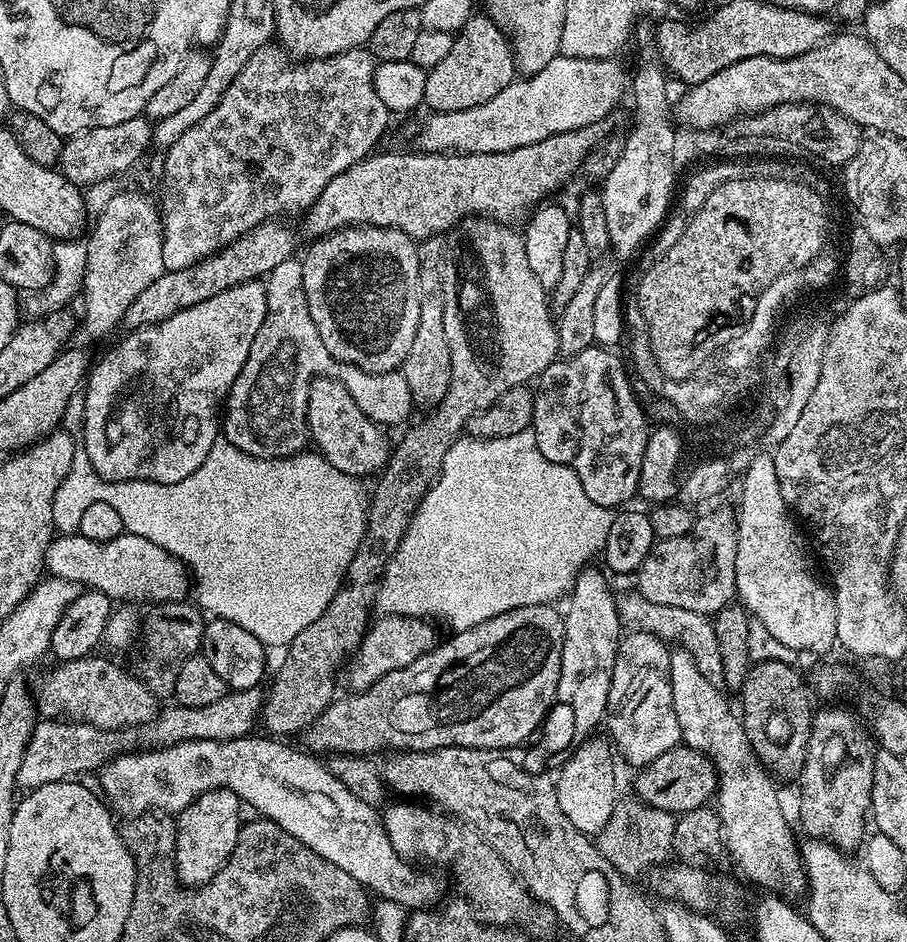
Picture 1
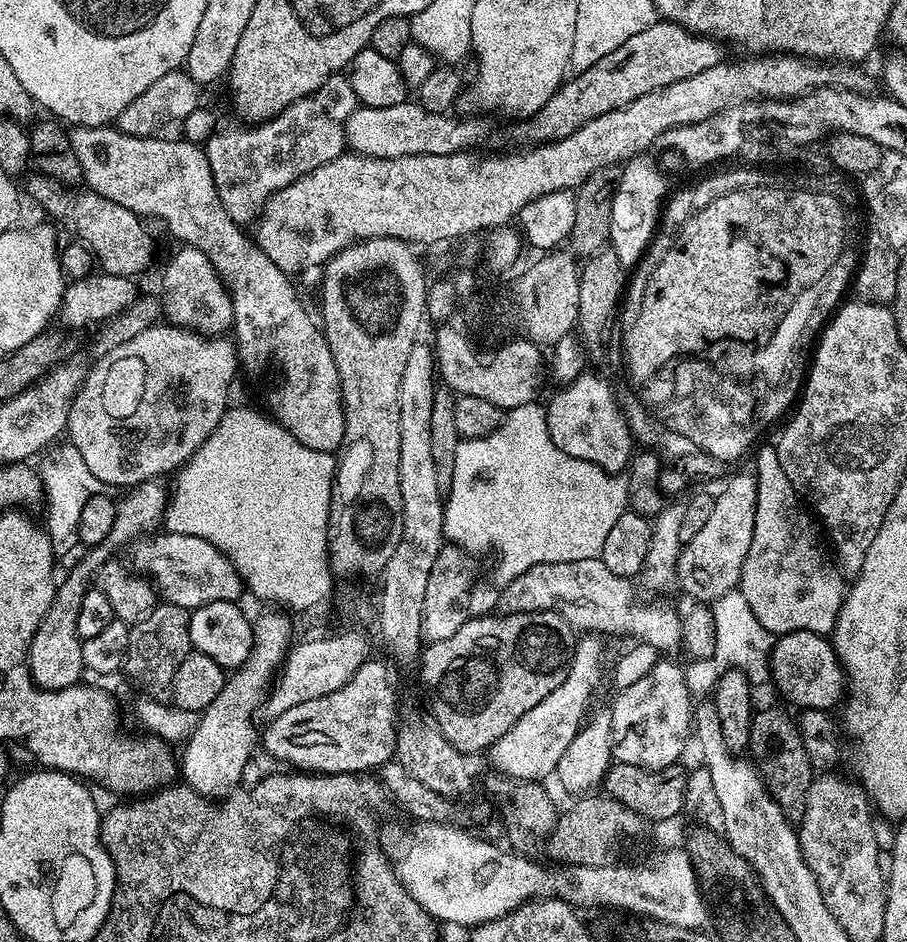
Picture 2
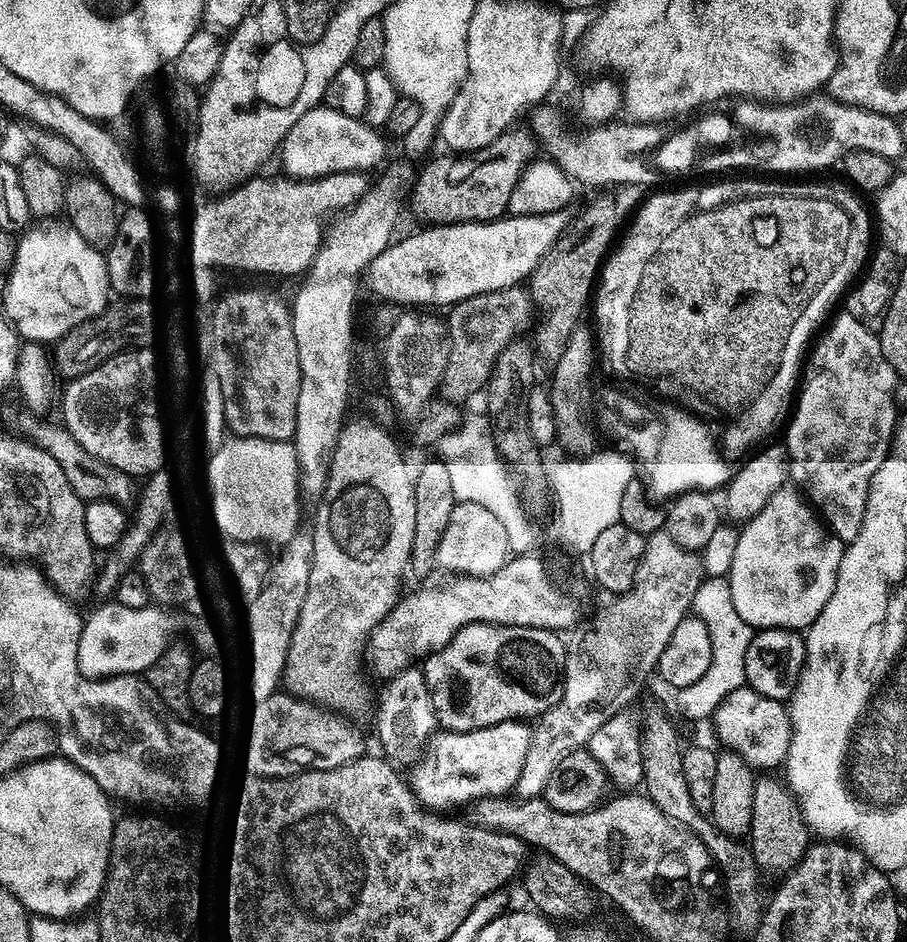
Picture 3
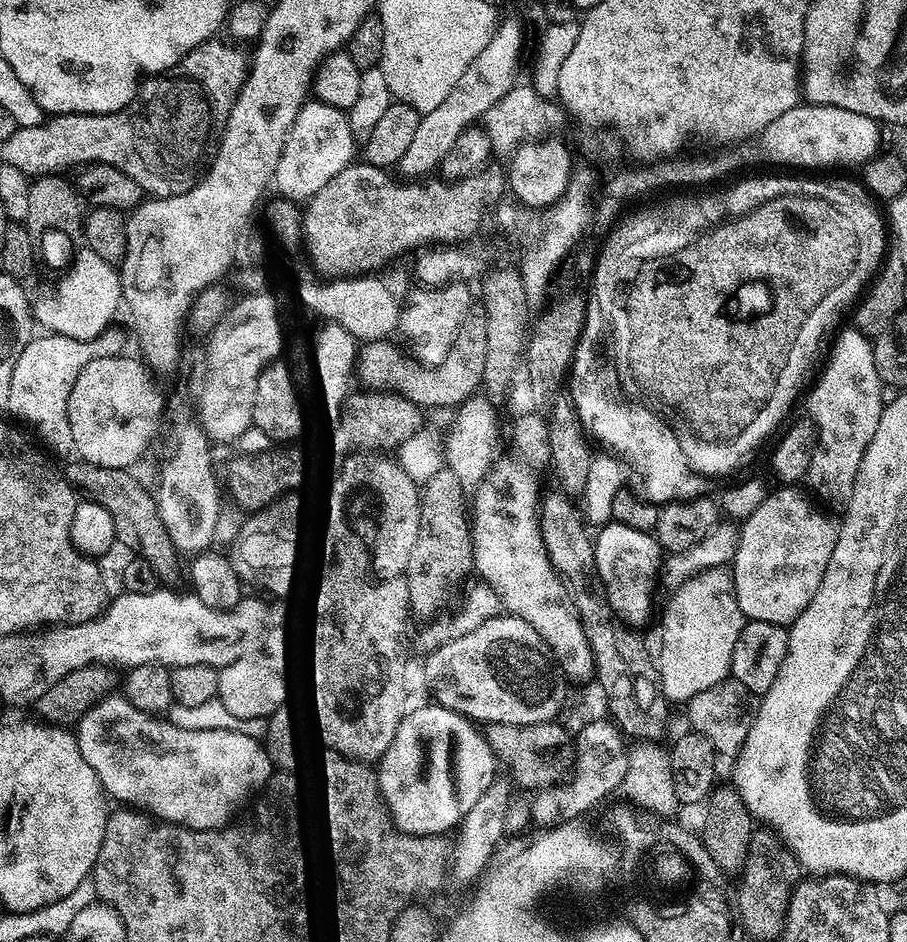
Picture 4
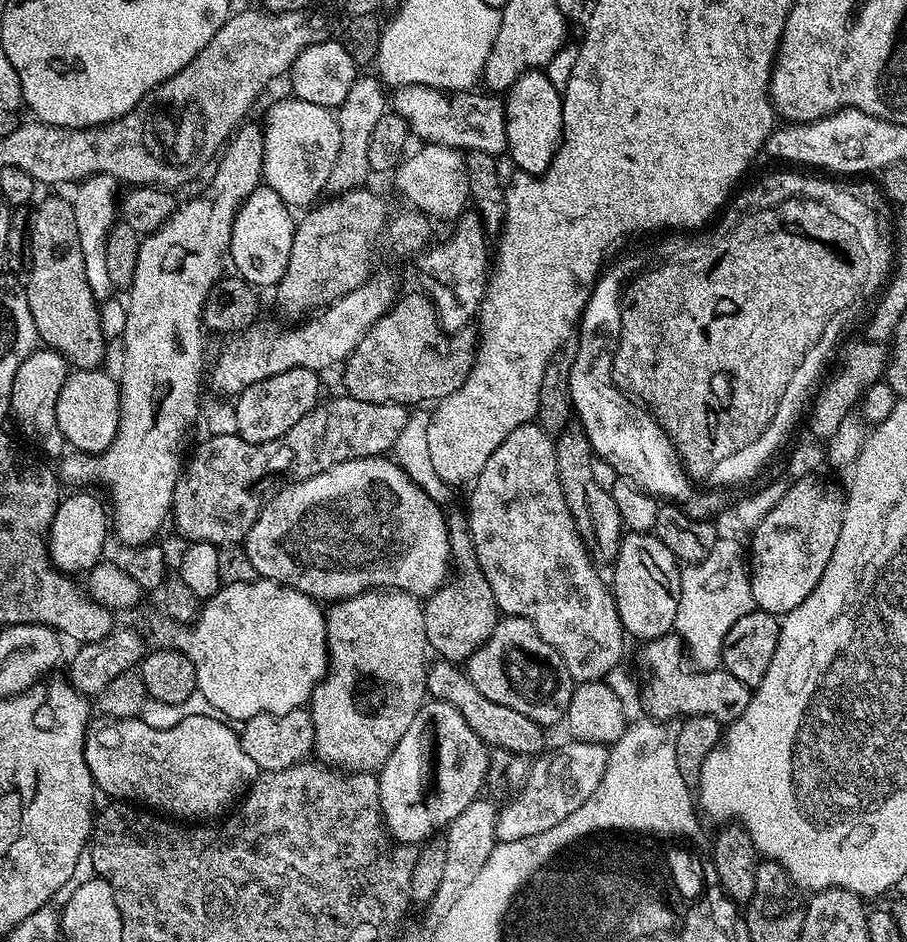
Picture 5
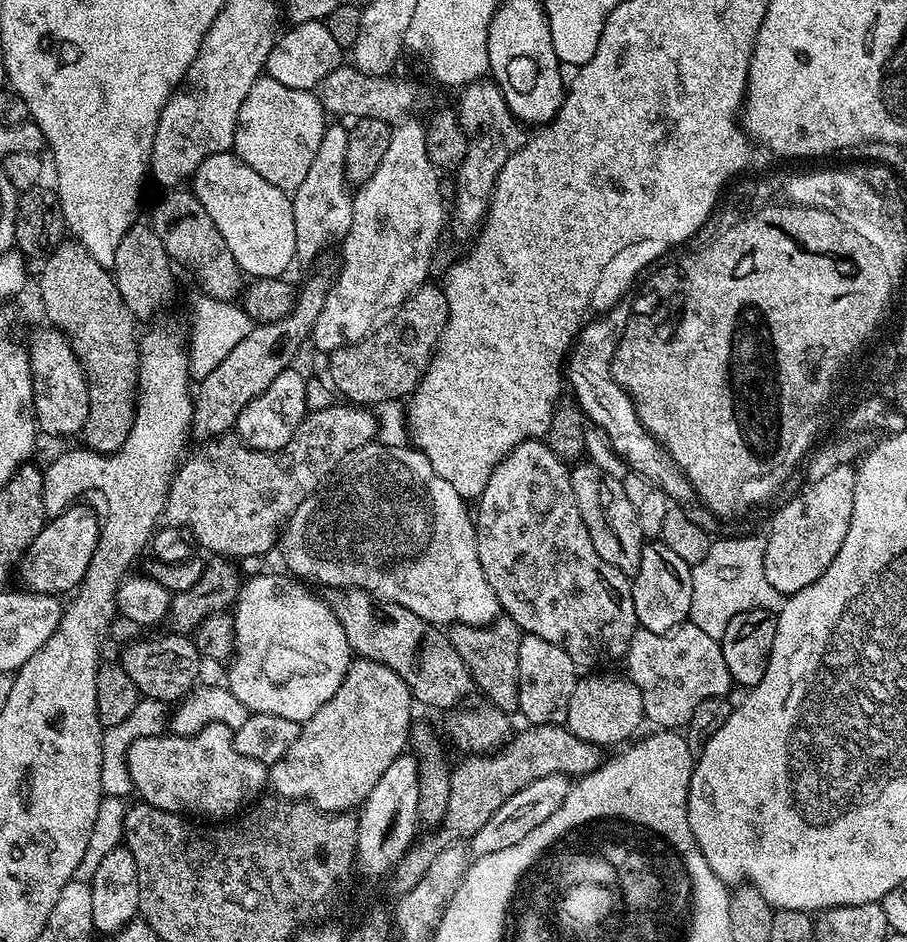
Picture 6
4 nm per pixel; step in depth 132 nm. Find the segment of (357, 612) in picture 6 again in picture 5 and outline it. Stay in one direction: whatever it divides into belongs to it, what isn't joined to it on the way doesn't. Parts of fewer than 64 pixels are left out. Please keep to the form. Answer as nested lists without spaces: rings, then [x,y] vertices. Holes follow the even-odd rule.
[[[445,660],[436,663],[429,667],[427,693],[433,699],[454,706],[462,714],[462,718],[466,719],[467,725],[478,734],[481,741],[489,747],[525,756],[539,755],[545,749],[545,729],[541,725],[534,723],[532,719],[526,718],[524,714],[519,714],[516,710],[510,710],[508,706],[501,706],[492,702],[490,698],[486,698],[470,682],[467,673],[461,667]]]

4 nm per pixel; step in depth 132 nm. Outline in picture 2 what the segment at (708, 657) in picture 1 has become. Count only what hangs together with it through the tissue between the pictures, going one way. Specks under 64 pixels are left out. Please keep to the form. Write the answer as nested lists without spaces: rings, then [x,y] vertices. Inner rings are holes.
[[[599,558],[539,564],[501,589],[499,611],[505,615],[552,612],[580,634],[633,636],[633,641],[654,646],[657,653],[677,651],[682,638],[679,611],[664,606],[660,598],[650,599],[649,604],[638,602],[632,584],[627,576],[610,574]]]

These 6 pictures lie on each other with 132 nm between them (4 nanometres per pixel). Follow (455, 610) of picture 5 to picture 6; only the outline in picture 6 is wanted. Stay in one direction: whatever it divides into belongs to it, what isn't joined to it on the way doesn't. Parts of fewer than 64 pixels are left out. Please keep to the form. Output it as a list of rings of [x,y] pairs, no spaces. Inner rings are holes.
[[[499,615],[490,624],[470,626],[454,624],[447,629],[447,637],[469,668],[475,687],[484,691],[487,703],[507,714],[520,707],[518,702],[518,646],[521,631],[517,624],[506,615]]]

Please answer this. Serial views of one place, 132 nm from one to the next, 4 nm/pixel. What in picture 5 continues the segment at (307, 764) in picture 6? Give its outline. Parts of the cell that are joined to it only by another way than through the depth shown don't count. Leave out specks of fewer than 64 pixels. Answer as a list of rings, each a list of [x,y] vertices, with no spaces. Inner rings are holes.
[[[378,588],[327,605],[328,675],[312,692],[314,756],[336,770],[379,770],[426,703],[430,649],[424,606],[395,588]]]

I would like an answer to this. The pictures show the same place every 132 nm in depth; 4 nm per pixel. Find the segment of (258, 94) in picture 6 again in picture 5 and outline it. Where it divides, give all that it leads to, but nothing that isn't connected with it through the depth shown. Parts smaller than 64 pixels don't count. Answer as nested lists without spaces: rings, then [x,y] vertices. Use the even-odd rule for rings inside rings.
[[[287,98],[288,100],[280,100],[268,112],[268,117],[262,123],[262,131],[264,134],[264,175],[262,177],[263,183],[267,187],[278,194],[282,198],[282,202],[287,204],[292,210],[304,210],[309,206],[315,205],[321,199],[320,191],[323,193],[327,189],[327,179],[330,178],[330,172],[334,167],[334,160],[338,158],[338,150],[340,144],[339,126],[336,121],[336,112],[331,108],[323,108],[322,106],[314,106],[314,102],[302,102],[295,98]]]

